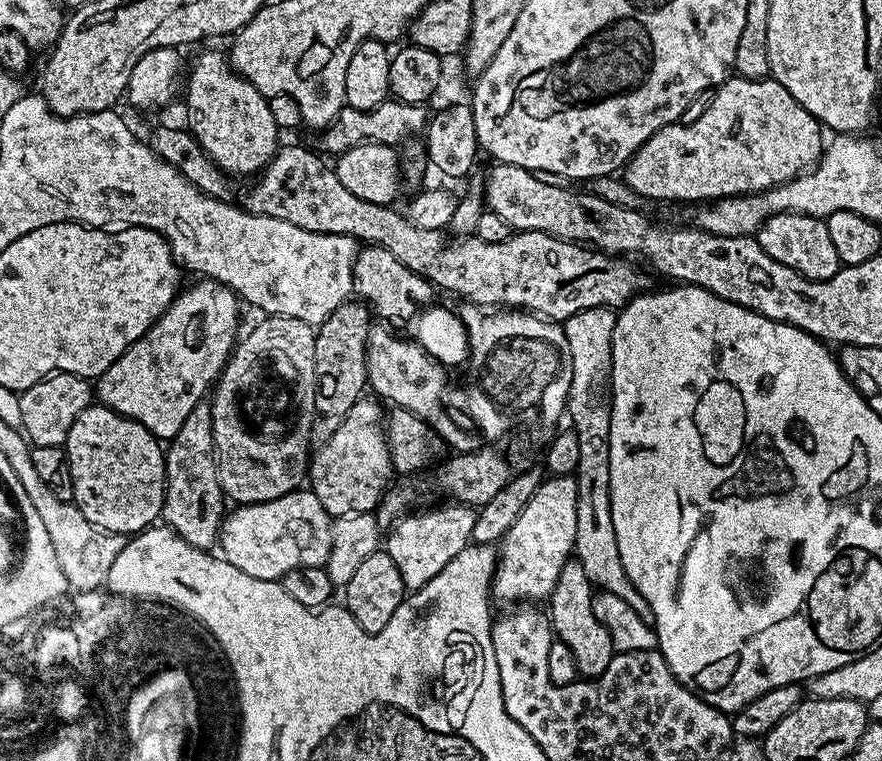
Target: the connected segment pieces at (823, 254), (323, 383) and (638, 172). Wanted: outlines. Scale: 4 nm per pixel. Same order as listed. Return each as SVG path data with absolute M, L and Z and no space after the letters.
M783 212L766 218L754 238L774 258L774 262L782 262L782 266L790 266L798 274L808 280L825 280L834 278L834 274L842 267L838 258L838 250L834 250L834 241L830 239L827 223L819 216L807 216L797 212Z
M349 298L344 304L338 306L338 310L334 310L334 314L330 314L330 318L323 320L315 329L314 366L317 374L317 392L314 394L314 406L316 414L308 436L313 445L319 446L330 442L330 437L338 430L338 426L342 426L342 418L346 418L346 414L350 414L350 406L357 404L365 395L368 382L366 350L370 331L368 316L370 317L370 308L367 303L356 298Z
M735 74L728 77L719 88L715 89L712 101L704 108L704 113L697 120L692 120L689 124L685 122L677 122L667 124L662 130L658 130L646 143L637 150L632 157L628 159L628 163L622 169L622 180L628 184L630 190L634 190L643 197L645 201L650 200L696 200L695 202L711 202L713 200L721 200L727 196L749 196L752 192L764 192L767 188L777 188L779 184L790 182L796 176L801 176L807 172L809 168L815 165L820 159L822 149L825 147L825 137L820 137L822 133L822 125L819 120L814 119L802 105L794 98L794 94L790 94L790 90L786 90L786 86L782 86L776 80L765 78L762 80L751 80L745 76L737 76Z

